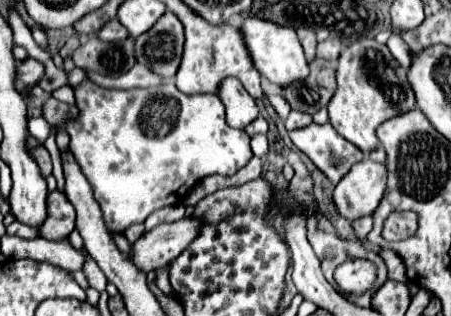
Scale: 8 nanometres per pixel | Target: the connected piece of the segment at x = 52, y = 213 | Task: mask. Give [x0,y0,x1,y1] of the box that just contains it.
[39,190,75,240]

